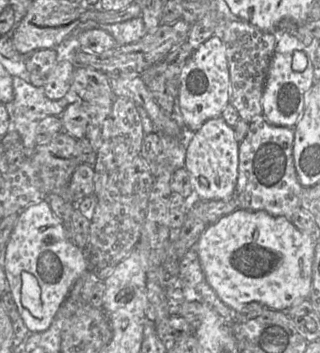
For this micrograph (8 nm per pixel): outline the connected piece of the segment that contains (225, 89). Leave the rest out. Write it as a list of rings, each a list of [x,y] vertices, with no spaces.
[[[214,35],[196,49],[182,71],[179,105],[184,124],[193,132],[212,118],[221,117],[230,102],[230,70],[226,48],[220,36]]]

